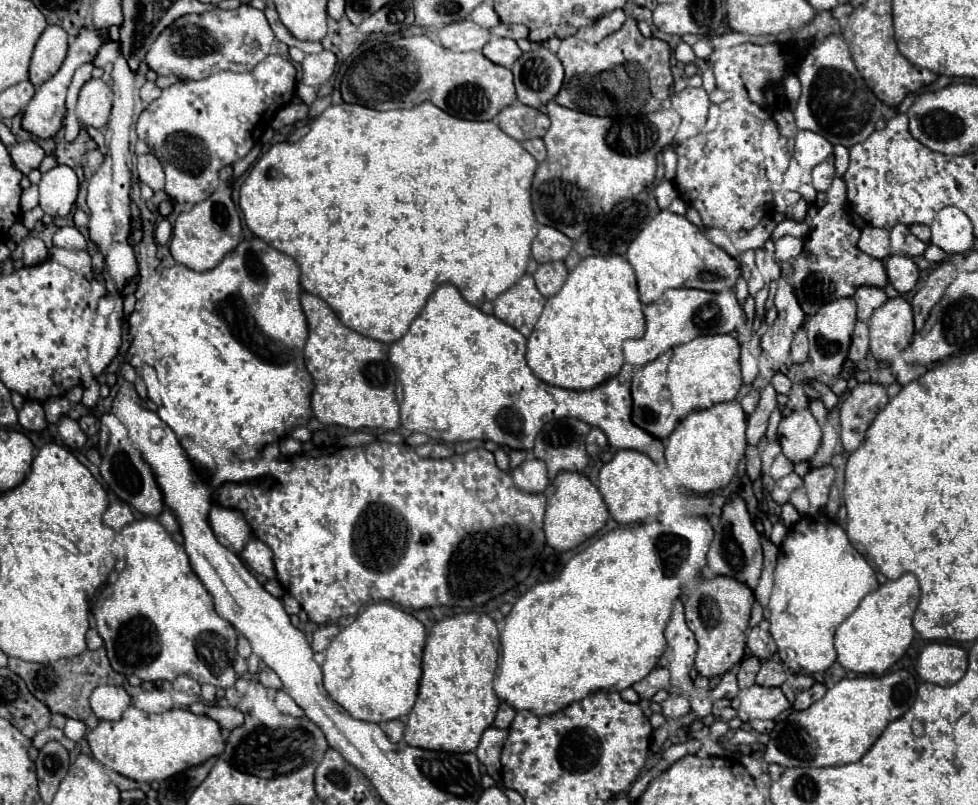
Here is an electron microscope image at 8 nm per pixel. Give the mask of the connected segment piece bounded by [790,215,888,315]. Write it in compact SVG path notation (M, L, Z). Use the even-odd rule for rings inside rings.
M842 215L842 219L838 221L818 223L808 237L812 251L806 251L790 259L790 265L794 269L792 283L806 315L814 315L824 303L830 303L842 297L852 297L858 287L886 289L888 275L884 271L884 263L864 255L856 247L858 237L860 237L860 231L850 223L846 215Z

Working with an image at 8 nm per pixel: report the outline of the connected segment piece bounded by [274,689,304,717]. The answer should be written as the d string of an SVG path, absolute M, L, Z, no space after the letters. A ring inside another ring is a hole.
M278 689L276 691L276 697L274 697L274 705L282 711L282 713L288 713L288 715L294 715L294 717L302 717L302 709L294 703L294 699L284 691L284 689Z

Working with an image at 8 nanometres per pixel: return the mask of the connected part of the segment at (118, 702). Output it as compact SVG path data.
M98 685L90 695L90 707L98 719L118 719L128 705L128 693L116 685Z

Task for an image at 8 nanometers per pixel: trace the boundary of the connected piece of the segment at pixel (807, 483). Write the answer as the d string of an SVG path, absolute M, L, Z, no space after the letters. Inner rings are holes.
M822 467L822 469L810 469L804 477L804 489L808 491L808 499L812 507L824 507L830 495L830 487L834 483L836 469L834 467Z

